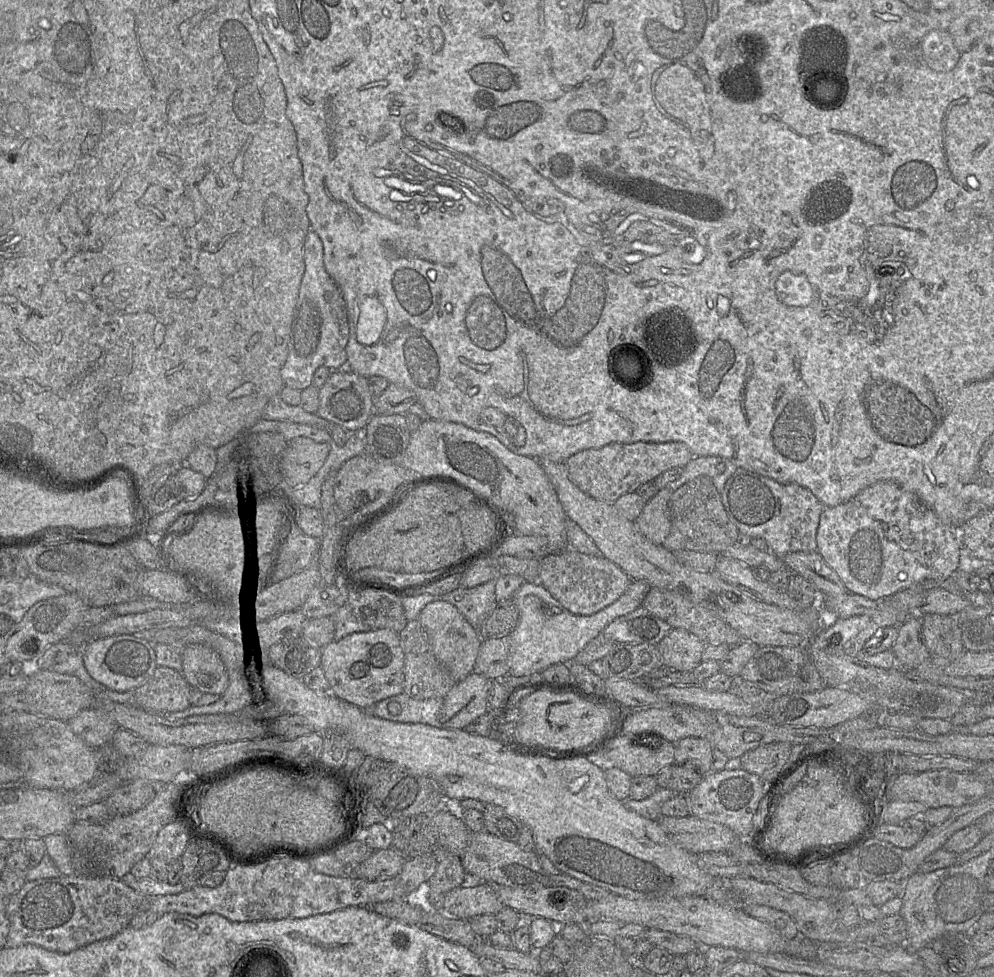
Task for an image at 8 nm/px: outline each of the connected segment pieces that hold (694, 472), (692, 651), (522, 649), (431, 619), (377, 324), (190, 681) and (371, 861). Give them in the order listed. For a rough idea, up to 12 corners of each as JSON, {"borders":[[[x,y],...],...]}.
{"borders":[[[720,456],[692,457],[682,474],[667,484],[674,492],[709,477],[720,493],[738,467]],[[672,628],[658,646],[664,666],[693,671],[706,645]],[[632,580],[589,616],[565,609],[539,582],[514,593],[514,676],[574,657],[652,587]],[[455,606],[418,621],[455,683],[474,671],[482,638]],[[367,296],[358,310],[357,341],[373,345],[386,324],[385,307]],[[203,644],[181,649],[179,672],[202,694],[220,696],[228,672]],[[392,847],[354,868],[368,881],[396,877],[406,858]]]}

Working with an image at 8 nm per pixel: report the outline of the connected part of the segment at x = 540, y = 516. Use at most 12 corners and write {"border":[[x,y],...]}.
{"border":[[423,420],[402,466],[465,487],[501,536],[569,547],[540,462],[460,423]]}

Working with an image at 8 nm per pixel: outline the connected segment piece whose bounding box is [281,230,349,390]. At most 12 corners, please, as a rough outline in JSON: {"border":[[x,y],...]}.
{"border":[[310,230],[284,386],[303,390],[321,366],[346,368],[342,292]]}

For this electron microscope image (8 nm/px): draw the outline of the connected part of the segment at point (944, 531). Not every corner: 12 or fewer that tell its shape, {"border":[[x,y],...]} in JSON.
{"border":[[878,481],[824,507],[817,552],[874,601],[960,560],[954,529]]}

